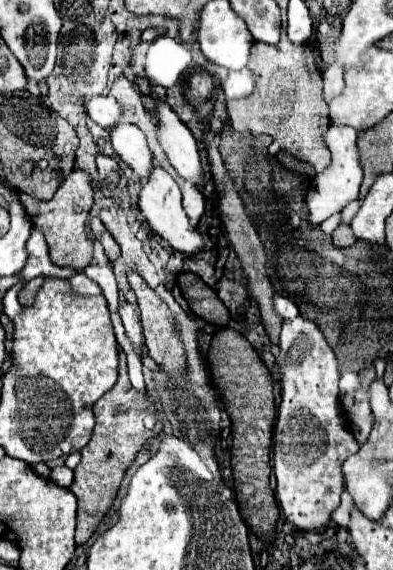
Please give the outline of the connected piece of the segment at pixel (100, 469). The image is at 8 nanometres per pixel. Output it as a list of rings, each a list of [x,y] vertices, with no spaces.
[[[119,351],[119,377],[113,389],[109,389],[95,405],[95,429],[91,435],[91,441],[79,451],[81,461],[75,467],[75,479],[69,487],[69,491],[77,497],[77,529],[75,529],[75,543],[83,545],[89,541],[93,531],[97,529],[103,515],[109,511],[121,479],[127,471],[127,467],[133,463],[135,455],[141,451],[143,443],[147,443],[151,437],[159,435],[163,425],[161,419],[155,413],[155,407],[147,399],[147,395],[137,393],[129,379],[127,379],[127,361],[125,353]]]

